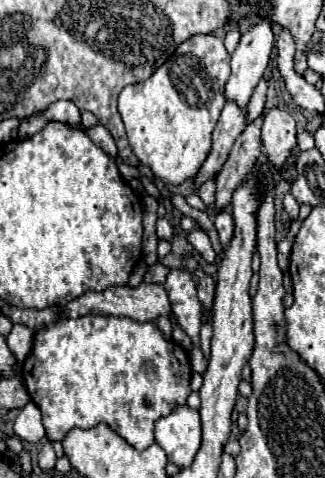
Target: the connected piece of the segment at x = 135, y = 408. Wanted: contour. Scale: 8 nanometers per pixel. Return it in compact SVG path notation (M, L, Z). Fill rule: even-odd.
M84 315L84 317L78 317L78 319L58 319L56 323L48 325L46 329L44 327L38 329L36 331L36 339L34 339L34 351L32 351L32 355L26 357L26 361L22 365L22 379L24 379L26 387L28 387L28 393L30 393L32 401L42 411L46 435L52 441L60 441L74 427L90 429L96 423L104 421L104 423L108 423L120 437L124 437L138 451L150 447L154 443L154 425L156 425L156 419L160 419L164 415L170 415L172 413L172 407L186 405L186 399L192 393L192 389L190 389L190 375L192 375L192 369L188 365L188 353L186 353L186 349L182 349L174 339L166 339L166 335L158 329L156 321L138 323L138 321L128 319L128 317L112 317L112 315L106 315L106 317L104 315Z

